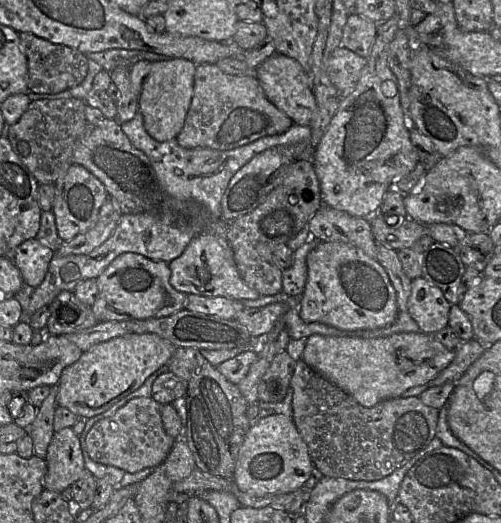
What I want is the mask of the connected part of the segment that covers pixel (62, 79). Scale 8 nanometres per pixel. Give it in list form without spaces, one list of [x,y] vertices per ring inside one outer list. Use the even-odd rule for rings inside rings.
[[[19,32],[21,47],[28,63],[28,91],[59,93],[83,82],[88,73],[88,57],[74,48],[52,43],[28,32]]]

